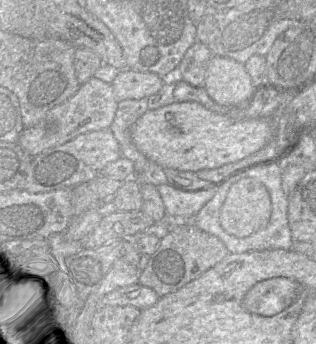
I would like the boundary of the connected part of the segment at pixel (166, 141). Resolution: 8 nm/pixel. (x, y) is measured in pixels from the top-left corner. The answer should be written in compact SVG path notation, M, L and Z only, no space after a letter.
M186 101L147 110L130 134L136 148L164 169L198 172L240 161L259 151L273 138L274 125L264 118L235 120L198 102Z

